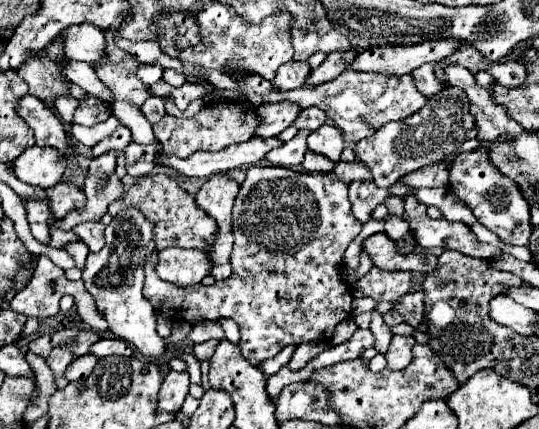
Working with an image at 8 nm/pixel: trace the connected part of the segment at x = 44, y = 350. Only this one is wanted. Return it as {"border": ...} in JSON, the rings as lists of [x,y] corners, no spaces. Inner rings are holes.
{"border":[[[41,335],[41,337],[37,337],[37,339],[33,339],[29,345],[27,345],[27,349],[31,351],[31,353],[35,353],[35,355],[39,355],[39,357],[47,357],[49,353],[51,353],[51,343],[49,343],[49,335]]]}

